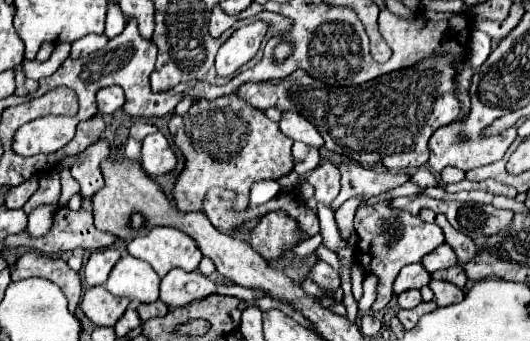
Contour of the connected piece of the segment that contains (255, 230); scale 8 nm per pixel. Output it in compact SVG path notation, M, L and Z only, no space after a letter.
M286 211L266 213L254 227L248 229L250 247L266 261L278 261L308 237L298 237L298 223Z

